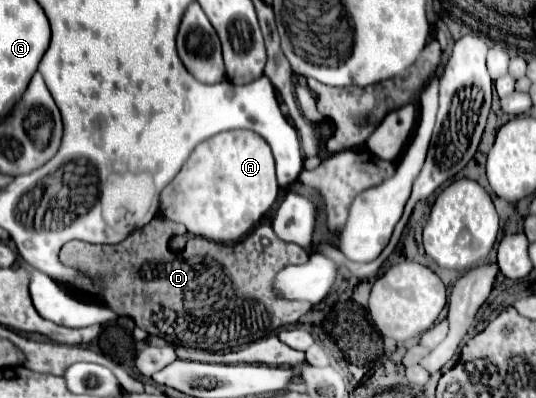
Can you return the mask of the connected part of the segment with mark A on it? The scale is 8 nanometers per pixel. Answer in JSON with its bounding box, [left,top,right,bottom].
[159,129,277,243]

